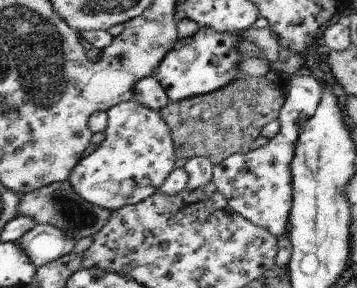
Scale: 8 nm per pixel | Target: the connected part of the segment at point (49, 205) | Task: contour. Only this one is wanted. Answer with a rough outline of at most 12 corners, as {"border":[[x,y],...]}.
{"border":[[66,180],[20,195],[16,214],[75,241],[110,211],[81,200]]}

